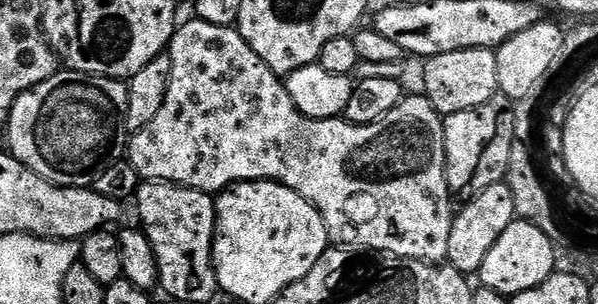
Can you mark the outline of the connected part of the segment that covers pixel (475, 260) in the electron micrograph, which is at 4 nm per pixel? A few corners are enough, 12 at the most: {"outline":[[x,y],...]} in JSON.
{"outline":[[504,181],[456,212],[447,263],[478,274],[516,219]]}

